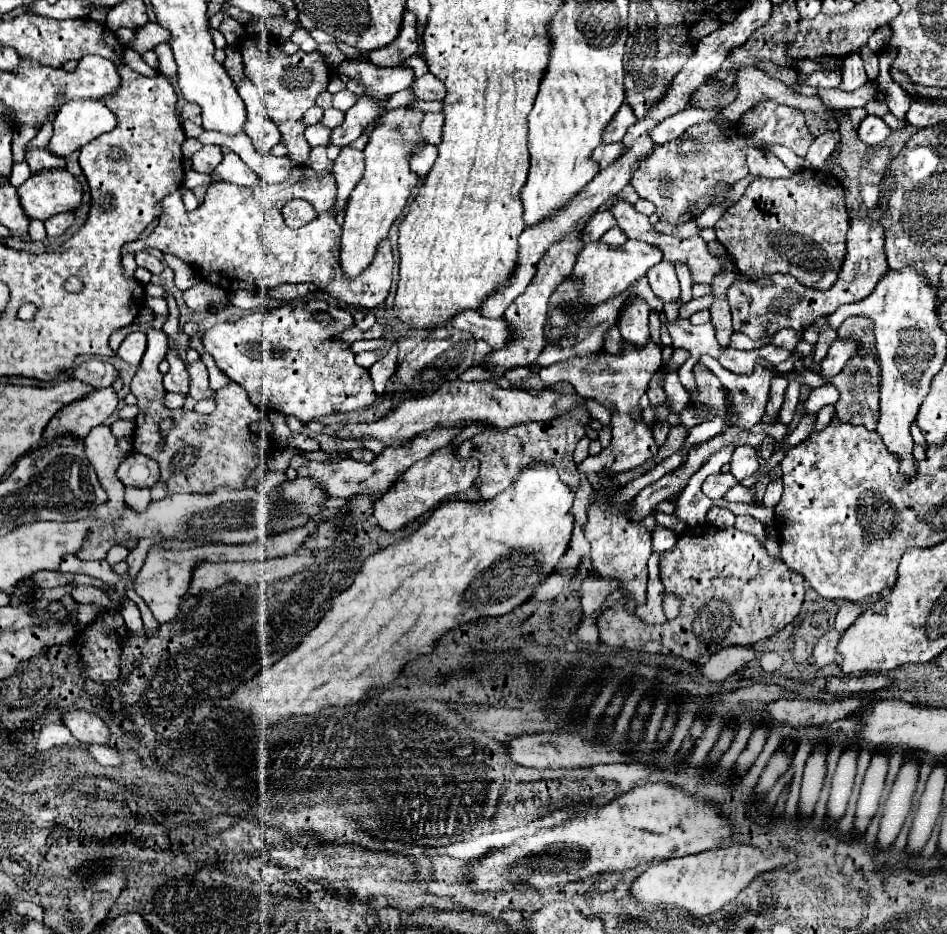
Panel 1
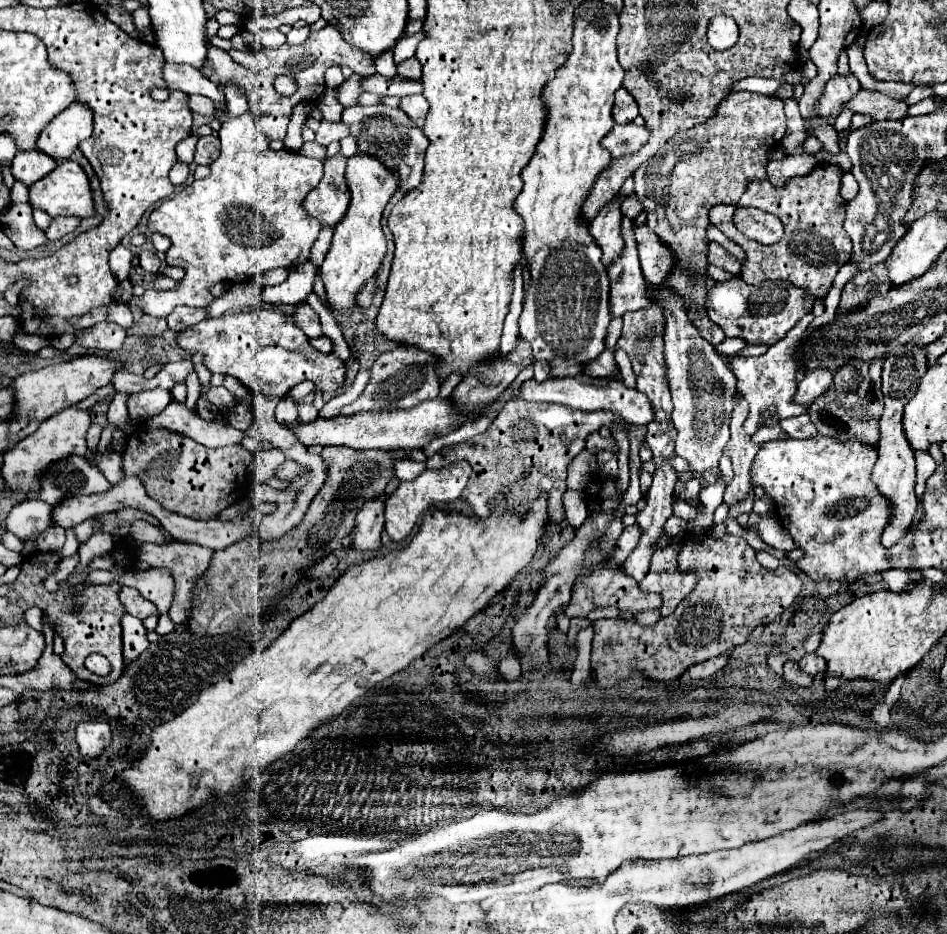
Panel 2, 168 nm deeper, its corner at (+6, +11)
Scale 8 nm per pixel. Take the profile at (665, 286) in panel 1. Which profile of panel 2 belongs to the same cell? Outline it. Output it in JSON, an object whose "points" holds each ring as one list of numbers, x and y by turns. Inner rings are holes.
{"points":[[654,285,654,303,664,309,664,357,666,357,666,377,672,393,672,423,678,431,674,445,676,455,684,457,692,469,706,471,714,469,718,475,718,459,722,449,730,439,730,415,732,415,732,393,736,391,734,373,716,355,714,347,700,337,698,329,692,325,686,313,684,299,668,285]]}

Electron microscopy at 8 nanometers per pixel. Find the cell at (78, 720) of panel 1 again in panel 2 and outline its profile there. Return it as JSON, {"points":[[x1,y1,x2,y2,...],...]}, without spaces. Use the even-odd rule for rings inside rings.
{"points":[[82,721,76,725,76,743,86,757,98,757,110,745,110,725,104,721]]}

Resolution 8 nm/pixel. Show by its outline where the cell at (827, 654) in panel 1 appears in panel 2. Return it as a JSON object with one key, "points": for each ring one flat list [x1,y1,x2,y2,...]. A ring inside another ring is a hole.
{"points":[[808,653,800,659,800,669,810,673,810,675,822,675,826,671,826,661,822,657,818,657,816,653]]}

